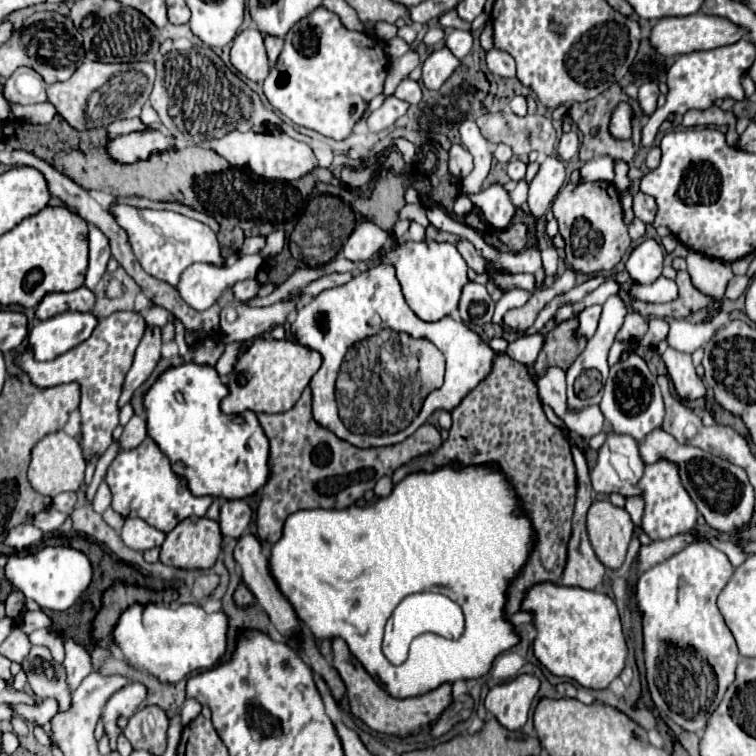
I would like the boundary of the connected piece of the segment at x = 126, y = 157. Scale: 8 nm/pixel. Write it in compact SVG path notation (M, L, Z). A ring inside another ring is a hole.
M144 128L110 138L106 154L120 164L136 164L138 160L148 160L152 154L168 152L172 148L176 148L176 144L170 136L154 128Z

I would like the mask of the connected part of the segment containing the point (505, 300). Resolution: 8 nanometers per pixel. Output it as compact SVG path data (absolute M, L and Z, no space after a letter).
M514 288L514 290L506 292L506 294L504 294L504 296L498 300L498 304L496 304L496 312L494 312L492 322L494 322L494 324L502 324L502 316L506 314L506 310L526 304L526 302L528 302L528 298L530 298L530 296L532 296L536 290L538 290L538 288L534 288L534 290L522 290L522 288Z

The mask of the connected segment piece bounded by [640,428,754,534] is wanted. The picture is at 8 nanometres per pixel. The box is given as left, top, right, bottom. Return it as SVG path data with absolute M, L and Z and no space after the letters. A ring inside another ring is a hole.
M662 428L650 432L650 436L640 444L640 452L642 452L642 460L646 464L654 464L660 458L664 458L678 466L678 474L680 474L680 480L682 480L686 492L690 494L690 498L694 500L700 514L706 518L706 522L714 530L718 530L722 534L730 534L730 532L742 528L742 524L750 522L750 516L754 510L754 492L752 492L748 476L742 468L738 468L710 452L704 452L696 446L680 444L674 440L674 436L670 436Z

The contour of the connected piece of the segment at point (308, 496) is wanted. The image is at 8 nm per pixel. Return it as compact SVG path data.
M306 388L302 398L294 408L280 414L260 414L258 420L270 440L270 480L262 490L262 502L256 512L256 528L258 538L270 544L276 544L282 536L284 520L308 508L348 508L364 492L372 490L382 476L392 476L392 472L406 464L410 458L432 452L440 446L442 438L438 428L432 424L420 426L410 438L400 444L386 448L356 448L344 440L340 440L330 430L322 428L312 418L312 390Z

